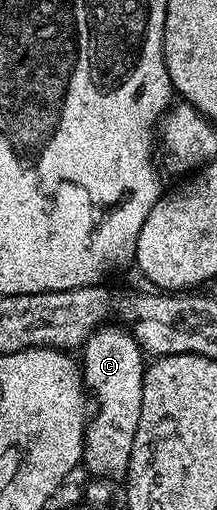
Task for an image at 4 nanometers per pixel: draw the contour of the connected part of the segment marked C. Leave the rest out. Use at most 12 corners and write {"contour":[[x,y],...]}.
{"contour":[[127,327],[82,346],[94,411],[89,477],[123,481],[142,418],[145,353]]}

